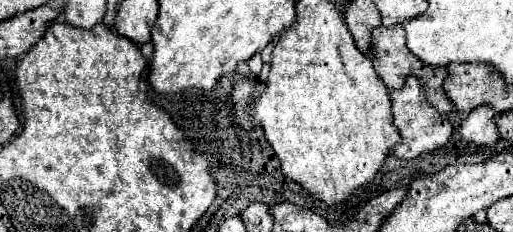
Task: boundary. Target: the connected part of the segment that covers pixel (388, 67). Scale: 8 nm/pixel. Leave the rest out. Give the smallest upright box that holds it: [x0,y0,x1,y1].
[371,25,455,115]

